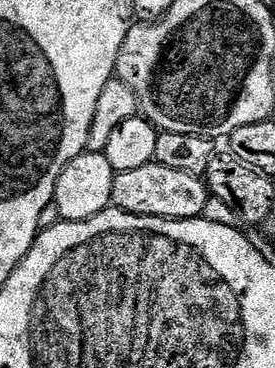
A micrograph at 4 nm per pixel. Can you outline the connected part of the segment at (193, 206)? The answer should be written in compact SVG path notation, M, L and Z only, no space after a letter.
M152 160L141 168L116 173L111 189L111 206L127 214L139 214L140 219L197 218L202 215L208 197L207 183L200 175L177 172L177 168L165 168L165 164Z

